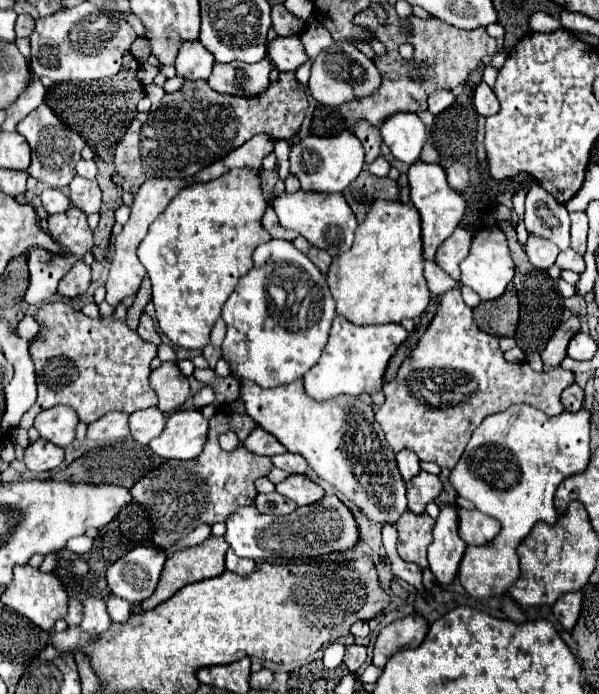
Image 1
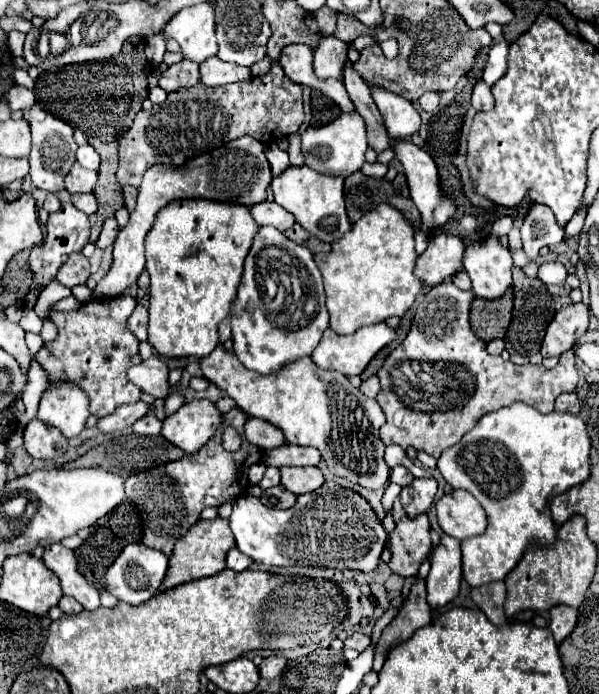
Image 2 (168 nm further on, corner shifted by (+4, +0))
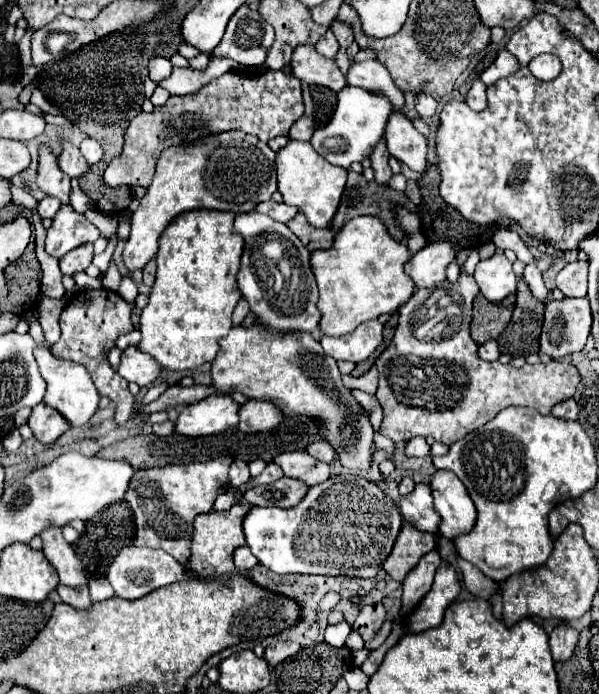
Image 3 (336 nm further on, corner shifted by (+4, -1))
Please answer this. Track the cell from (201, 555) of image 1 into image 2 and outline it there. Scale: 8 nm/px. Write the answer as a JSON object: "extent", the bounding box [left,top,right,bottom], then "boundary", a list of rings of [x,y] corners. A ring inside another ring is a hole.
{"extent":[160,517,234,591],"boundary":[[[216,517],[214,521],[198,521],[184,537],[180,537],[176,541],[172,557],[170,557],[168,573],[160,585],[160,591],[166,591],[166,589],[172,589],[176,585],[220,573],[226,567],[226,553],[232,547],[234,547],[234,537],[232,537],[232,531],[228,527],[228,519]]]}

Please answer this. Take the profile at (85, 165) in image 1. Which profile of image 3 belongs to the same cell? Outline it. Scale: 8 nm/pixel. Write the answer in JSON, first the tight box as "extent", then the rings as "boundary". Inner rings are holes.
{"extent":[80,138,102,166],"boundary":[[[86,138],[80,144],[80,150],[82,150],[82,156],[88,160],[90,166],[94,166],[94,164],[98,164],[102,160],[102,146],[92,138]]]}

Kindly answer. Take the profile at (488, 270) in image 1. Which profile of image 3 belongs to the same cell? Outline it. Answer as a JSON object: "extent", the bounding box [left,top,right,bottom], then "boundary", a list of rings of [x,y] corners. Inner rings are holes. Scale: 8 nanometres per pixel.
{"extent":[474,254,516,302],"boundary":[[[494,254],[488,260],[480,260],[474,272],[480,292],[490,302],[502,302],[508,294],[516,292],[516,276],[512,262],[504,254]]]}

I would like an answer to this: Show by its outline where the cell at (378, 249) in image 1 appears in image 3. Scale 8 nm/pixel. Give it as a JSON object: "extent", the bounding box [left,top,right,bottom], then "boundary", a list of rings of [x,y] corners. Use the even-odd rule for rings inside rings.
{"extent":[310,216,414,336],"boundary":[[[360,216],[352,218],[352,222],[346,222],[342,230],[336,234],[334,244],[330,250],[316,250],[310,256],[312,272],[318,284],[318,310],[322,314],[320,318],[320,330],[326,336],[342,336],[352,330],[356,330],[358,324],[378,318],[380,314],[392,314],[398,310],[400,304],[408,302],[408,298],[414,294],[414,282],[404,272],[404,264],[410,260],[410,252],[404,244],[390,238],[388,230],[380,222],[380,218],[372,216]]]}

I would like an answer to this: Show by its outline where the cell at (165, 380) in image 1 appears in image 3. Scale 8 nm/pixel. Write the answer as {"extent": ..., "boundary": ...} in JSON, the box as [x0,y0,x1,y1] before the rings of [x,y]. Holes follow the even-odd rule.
{"extent":[118,346,160,386],"boundary":[[[130,346],[122,352],[118,372],[128,382],[136,382],[138,386],[148,386],[158,378],[160,366],[148,354],[142,354],[136,346]]]}

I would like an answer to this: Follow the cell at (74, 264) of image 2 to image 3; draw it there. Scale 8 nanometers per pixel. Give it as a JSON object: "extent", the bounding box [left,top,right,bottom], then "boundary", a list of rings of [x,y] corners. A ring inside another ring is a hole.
{"extent":[60,242,94,276],"boundary":[[[86,242],[84,246],[78,246],[76,250],[70,250],[64,258],[60,258],[60,270],[62,274],[72,276],[74,272],[84,272],[94,256],[94,244]]]}

